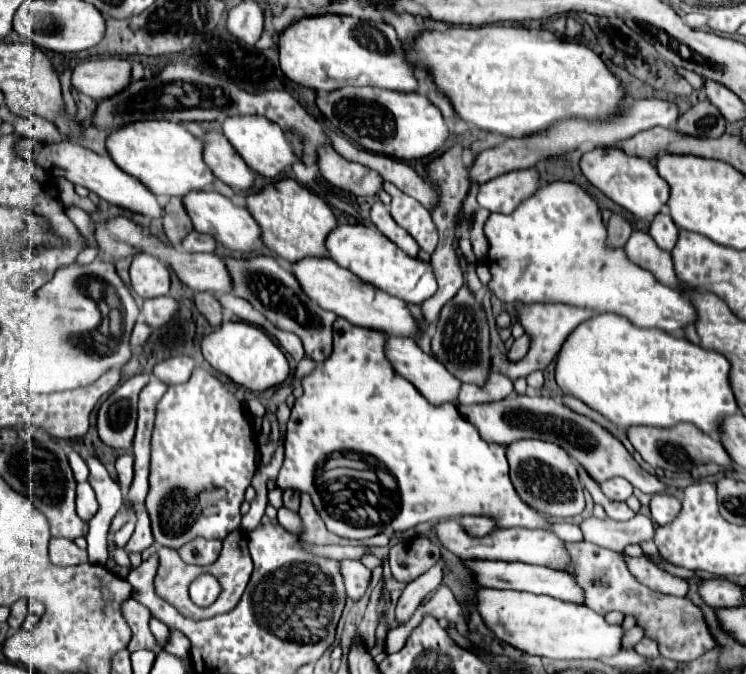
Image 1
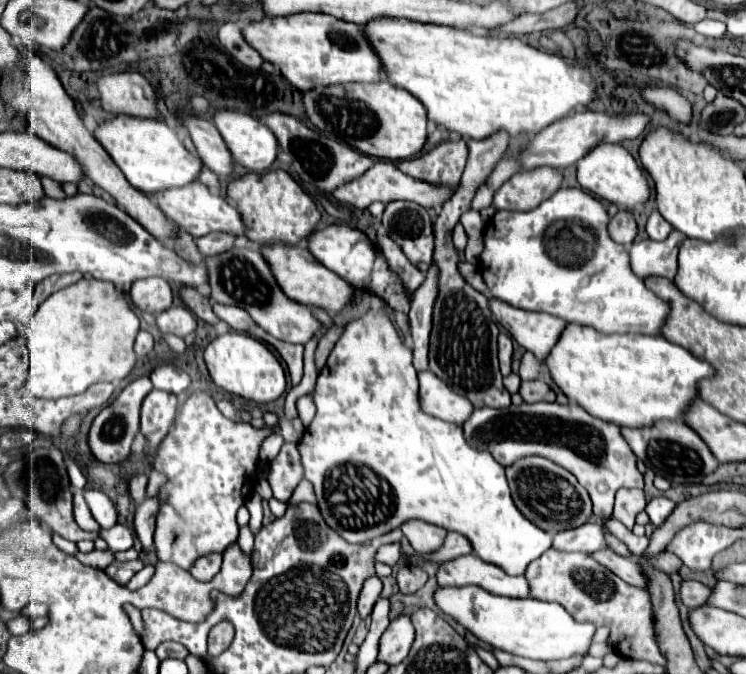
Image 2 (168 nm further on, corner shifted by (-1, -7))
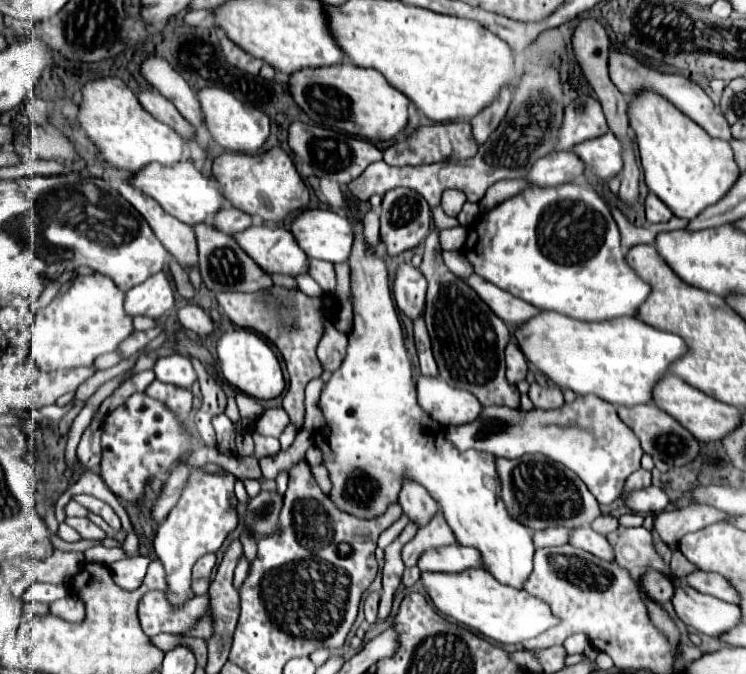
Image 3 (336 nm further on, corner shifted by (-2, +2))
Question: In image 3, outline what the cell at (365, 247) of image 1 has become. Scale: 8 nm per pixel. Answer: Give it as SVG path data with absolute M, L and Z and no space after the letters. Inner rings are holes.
M305 210L301 212L291 226L293 236L297 238L301 250L309 256L309 258L317 258L317 260L327 260L327 262L347 262L349 254L351 254L351 246L355 242L355 226L349 218L339 216L331 210Z

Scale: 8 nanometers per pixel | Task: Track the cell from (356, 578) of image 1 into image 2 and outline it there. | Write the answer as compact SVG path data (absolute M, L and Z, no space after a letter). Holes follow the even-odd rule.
M378 577L366 579L362 593L360 593L360 599L358 599L358 613L362 619L366 619L372 613L372 607L378 601L380 591L382 591L382 581Z

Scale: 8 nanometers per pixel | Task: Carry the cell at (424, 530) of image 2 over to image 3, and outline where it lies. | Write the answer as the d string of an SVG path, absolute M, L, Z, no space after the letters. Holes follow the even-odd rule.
M405 482L403 490L399 494L399 504L403 508L403 514L409 518L409 522L421 526L427 526L437 514L437 504L427 494L427 490L415 482Z

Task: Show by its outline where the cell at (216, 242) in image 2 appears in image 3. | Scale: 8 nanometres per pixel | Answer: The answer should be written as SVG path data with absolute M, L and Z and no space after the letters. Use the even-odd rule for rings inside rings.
M223 208L213 218L213 226L217 230L221 230L223 234L229 234L229 236L249 228L251 224L253 224L253 218L241 210L237 210L237 208Z

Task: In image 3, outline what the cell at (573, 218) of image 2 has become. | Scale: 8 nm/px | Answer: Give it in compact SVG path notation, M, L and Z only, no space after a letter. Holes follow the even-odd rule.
M561 184L553 188L527 188L513 198L485 212L467 234L463 254L475 272L511 292L513 296L537 306L567 314L577 320L611 320L621 316L639 318L639 308L647 302L651 286L627 264L621 250L621 234L605 200L591 188L579 184Z

